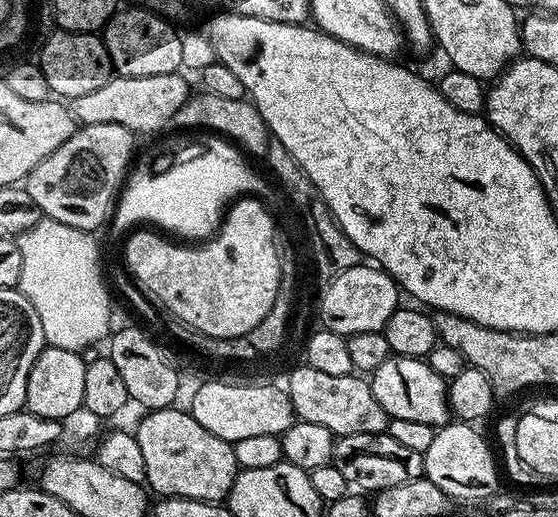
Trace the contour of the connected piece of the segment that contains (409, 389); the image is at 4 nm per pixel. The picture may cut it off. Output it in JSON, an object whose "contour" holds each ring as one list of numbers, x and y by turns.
{"contour":[[390,356,370,374,371,390,377,403,385,407,388,418,410,419,442,427,452,420,451,405,447,402,448,382,421,357]]}

